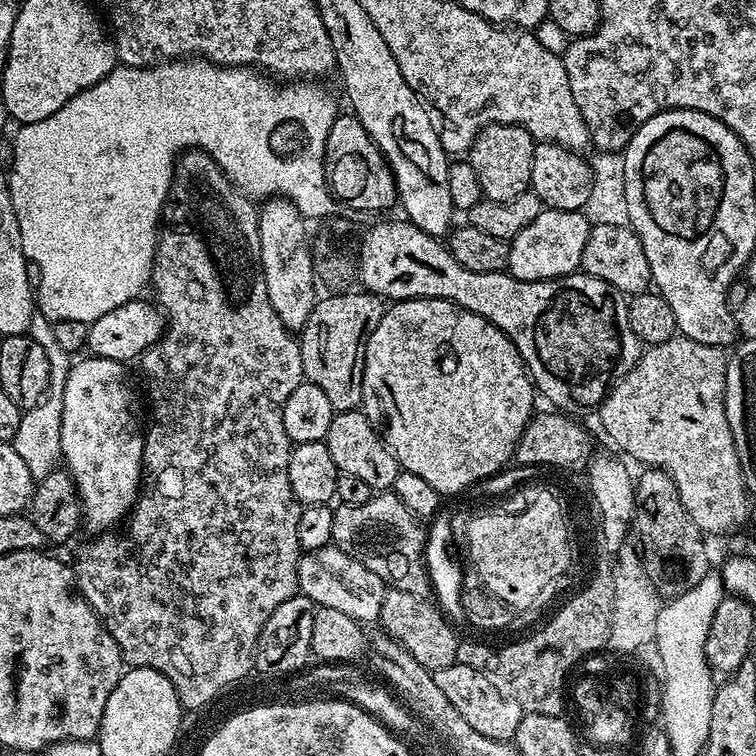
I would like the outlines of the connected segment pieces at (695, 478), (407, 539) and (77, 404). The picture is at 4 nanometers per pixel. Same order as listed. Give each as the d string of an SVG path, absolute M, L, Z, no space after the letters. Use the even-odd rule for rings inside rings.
M678 334L666 342L651 345L640 361L613 386L598 408L600 424L612 439L609 441L615 447L627 450L637 465L666 470L666 474L674 478L678 494L682 494L686 514L690 514L701 533L709 537L724 536L748 520L750 493L744 487L734 440L726 422L724 391L727 369L725 349L706 346Z
M391 491L373 494L362 506L340 504L332 513L332 543L350 558L362 562L366 570L374 570L388 588L406 590L406 594L427 597L430 592L428 568L425 564L426 528Z
M100 356L87 359L77 359L66 378L60 455L63 467L76 484L83 519L100 528L96 530L108 530L113 527L115 520L123 521L133 511L136 497L142 487L144 432L136 425L136 416L132 413L131 402L128 401L128 388L124 385L125 365L118 360L103 360Z

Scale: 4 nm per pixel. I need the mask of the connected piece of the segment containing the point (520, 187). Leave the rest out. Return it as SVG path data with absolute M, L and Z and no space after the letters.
M487 124L466 153L468 164L474 166L474 174L478 174L478 182L484 191L483 199L506 202L529 191L532 183L530 166L534 166L535 149L536 144L527 128L518 124Z

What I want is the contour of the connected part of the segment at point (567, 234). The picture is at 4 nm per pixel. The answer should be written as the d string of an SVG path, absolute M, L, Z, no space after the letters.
M545 207L544 211L522 230L508 245L509 276L519 280L556 280L559 276L571 276L580 268L582 250L586 246L590 220L583 211L563 212Z

